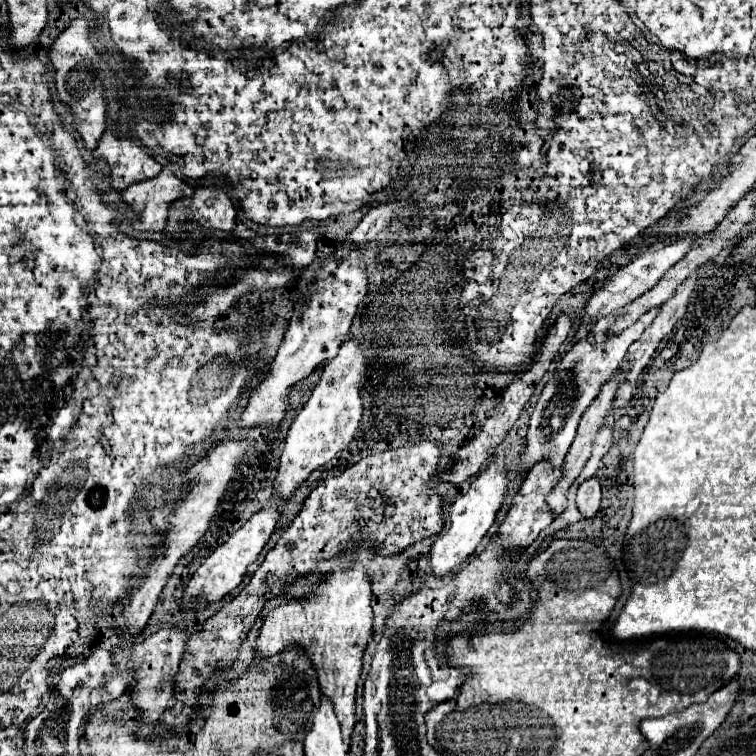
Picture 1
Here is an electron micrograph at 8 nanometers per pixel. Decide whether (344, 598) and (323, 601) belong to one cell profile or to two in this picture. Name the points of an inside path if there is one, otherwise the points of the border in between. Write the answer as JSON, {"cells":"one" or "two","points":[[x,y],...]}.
{"cells":"one","points":[[323,605]]}

